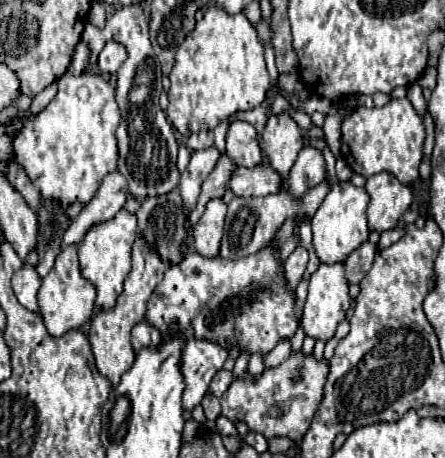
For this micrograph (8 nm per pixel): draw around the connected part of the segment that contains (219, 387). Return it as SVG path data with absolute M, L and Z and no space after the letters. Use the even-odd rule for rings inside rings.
M221 369L221 371L213 377L213 381L211 381L211 385L209 385L209 393L215 395L215 397L221 397L221 395L229 389L231 381L233 381L231 371L223 371L223 369Z

